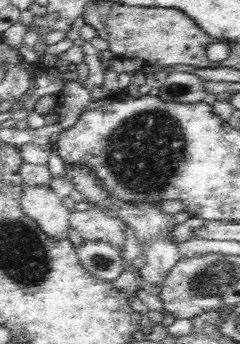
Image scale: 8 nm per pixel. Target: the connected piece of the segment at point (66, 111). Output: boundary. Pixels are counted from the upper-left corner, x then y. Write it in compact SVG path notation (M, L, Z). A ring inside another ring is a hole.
M79 81L66 82L60 92L64 96L64 103L57 111L59 115L58 123L62 128L69 128L77 120L79 110L94 98L91 97L91 86L87 84L83 86Z

